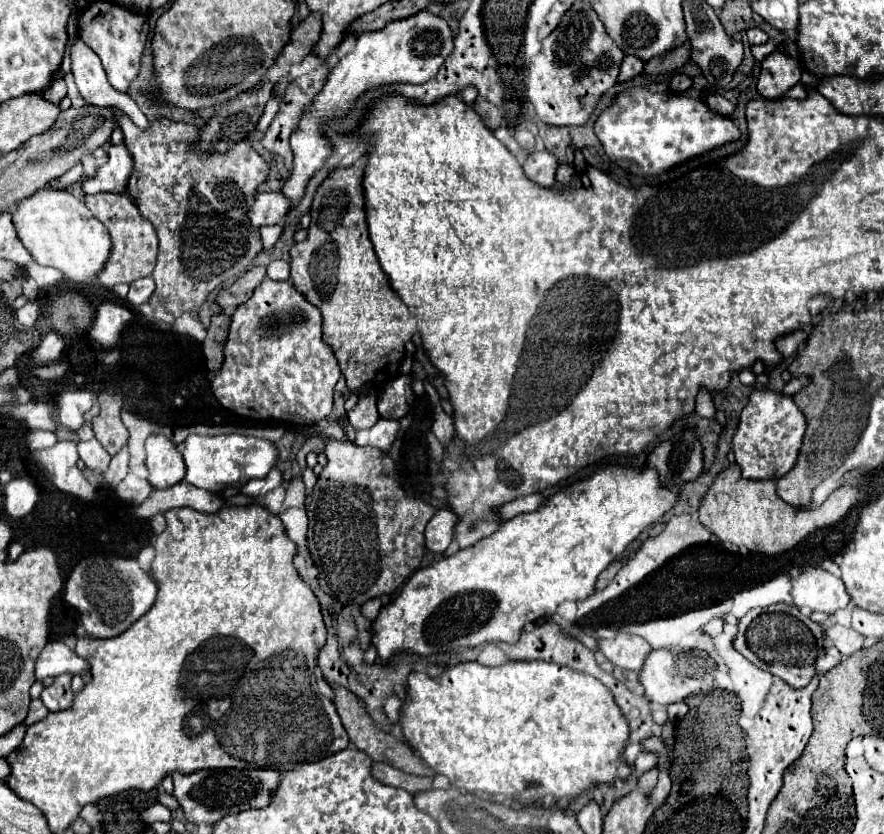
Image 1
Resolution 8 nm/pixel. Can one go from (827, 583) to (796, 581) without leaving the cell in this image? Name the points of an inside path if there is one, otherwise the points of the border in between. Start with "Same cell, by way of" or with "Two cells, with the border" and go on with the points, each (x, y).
Same cell, by way of (811, 584)

